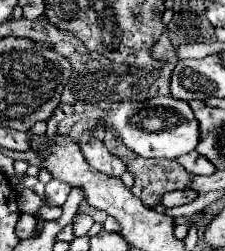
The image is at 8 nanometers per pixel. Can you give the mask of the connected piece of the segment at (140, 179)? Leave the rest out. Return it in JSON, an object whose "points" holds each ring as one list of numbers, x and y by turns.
{"points":[[105,134,103,144,113,156,125,162,125,166,135,178,131,192,149,208,157,206,165,192,185,190,191,182,191,174,187,174,185,168,177,164,177,160,141,158,129,152,129,148,125,148,121,142,117,142,113,134]]}

